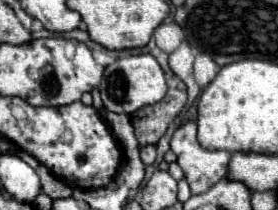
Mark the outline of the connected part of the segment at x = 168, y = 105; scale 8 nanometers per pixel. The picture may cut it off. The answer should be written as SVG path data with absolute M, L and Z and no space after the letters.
M171 71L167 73L167 85L169 85L169 91L159 103L143 107L135 115L131 115L135 137L141 147L149 143L155 145L165 135L169 123L181 113L181 109L187 103L187 87Z

